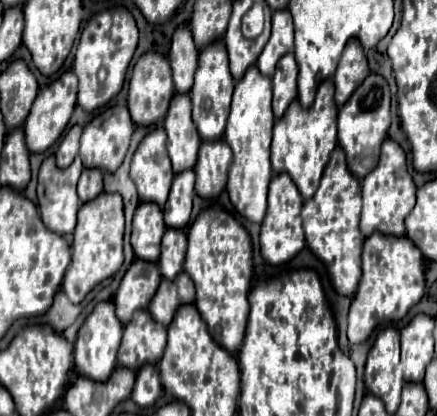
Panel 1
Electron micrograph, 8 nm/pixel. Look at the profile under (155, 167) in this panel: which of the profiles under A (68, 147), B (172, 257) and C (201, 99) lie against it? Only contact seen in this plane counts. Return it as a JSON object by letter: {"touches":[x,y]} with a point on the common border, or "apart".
{"A":"apart","B":"apart","C":"apart"}

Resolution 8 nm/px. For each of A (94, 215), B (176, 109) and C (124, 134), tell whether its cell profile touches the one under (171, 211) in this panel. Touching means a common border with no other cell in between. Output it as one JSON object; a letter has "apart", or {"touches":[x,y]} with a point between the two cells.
{"A":"apart","B":{"touches":[183,170]},"C":"apart"}

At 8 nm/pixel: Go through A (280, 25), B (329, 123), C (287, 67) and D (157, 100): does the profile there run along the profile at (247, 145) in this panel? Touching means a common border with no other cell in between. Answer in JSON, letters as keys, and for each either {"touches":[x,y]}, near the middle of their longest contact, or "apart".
{"A":{"touches":[261,72]},"B":{"touches":[270,147]},"C":{"touches":[272,98]},"D":"apart"}

